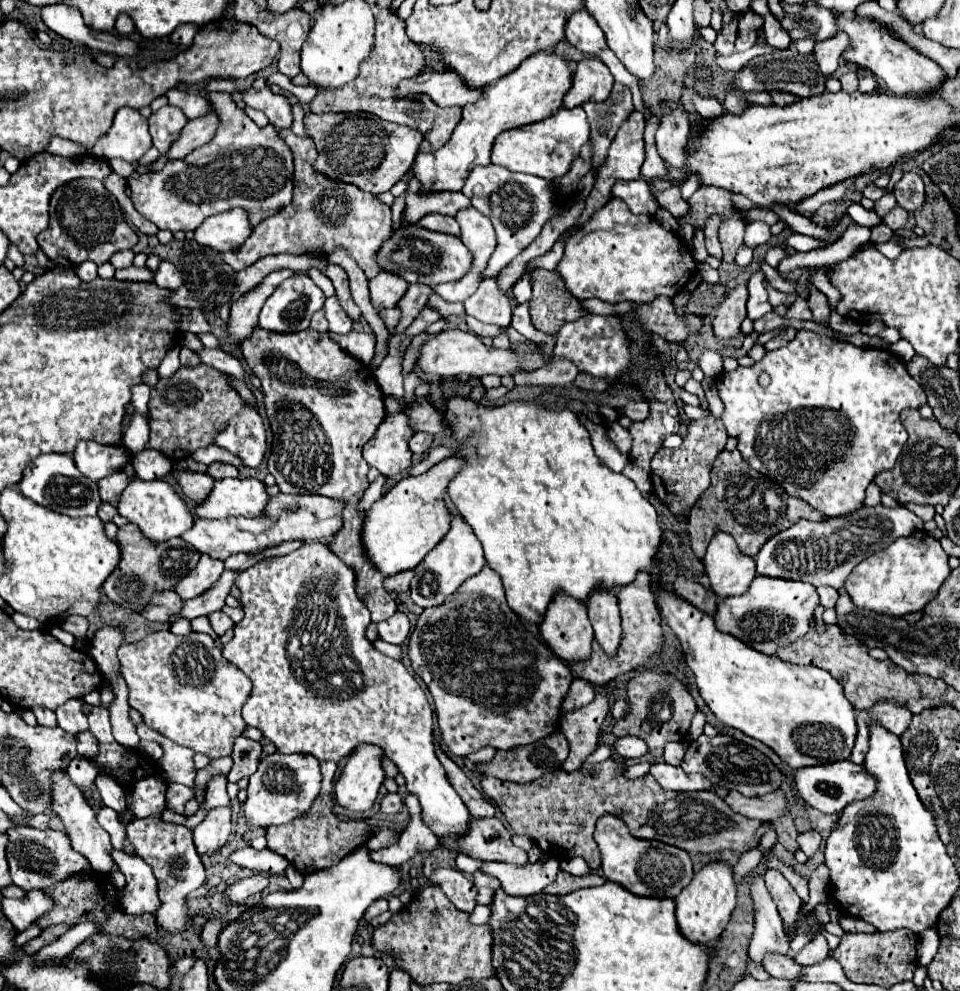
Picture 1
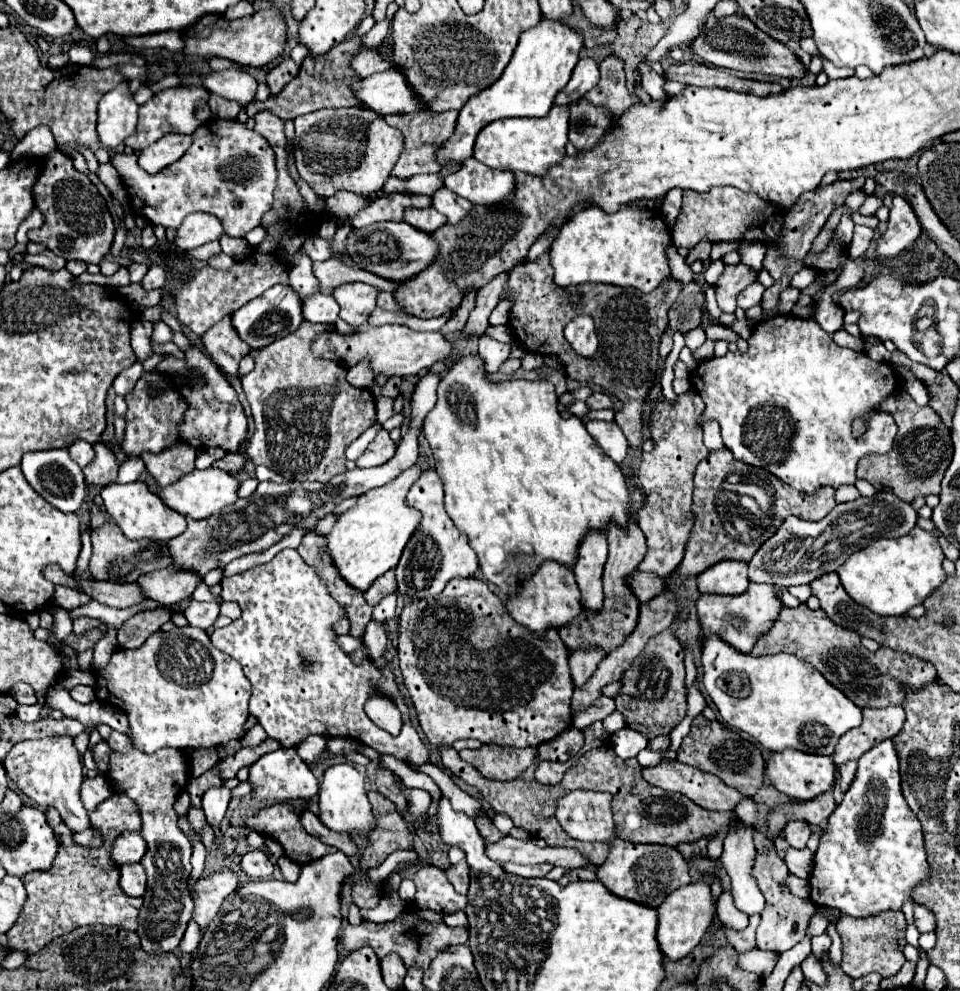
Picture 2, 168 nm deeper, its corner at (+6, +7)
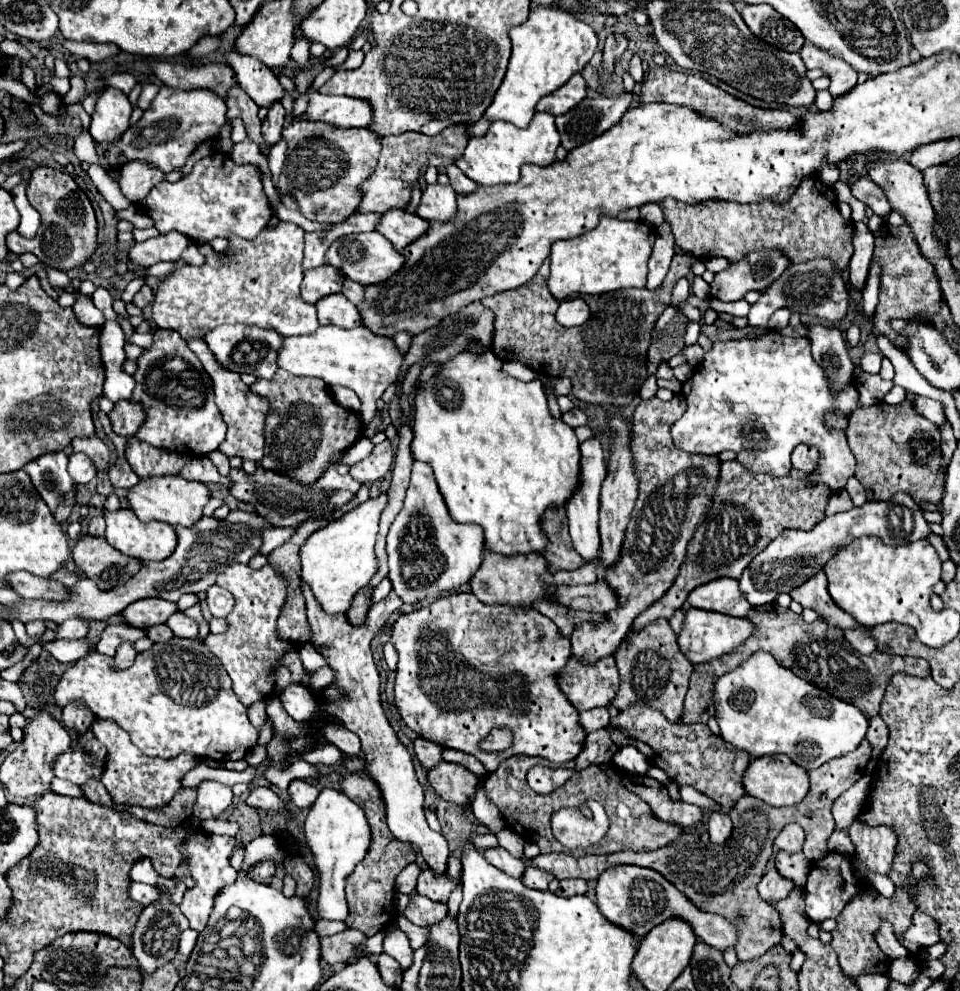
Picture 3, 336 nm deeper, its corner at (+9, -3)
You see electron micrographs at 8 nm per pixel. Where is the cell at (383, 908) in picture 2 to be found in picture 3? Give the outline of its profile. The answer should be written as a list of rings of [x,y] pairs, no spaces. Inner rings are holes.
[[[315,920],[315,930],[319,936],[329,936],[343,932],[347,926],[343,922],[333,922],[333,920]]]

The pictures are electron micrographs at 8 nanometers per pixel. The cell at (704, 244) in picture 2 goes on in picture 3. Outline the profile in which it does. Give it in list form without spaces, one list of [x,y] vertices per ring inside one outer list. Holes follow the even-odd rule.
[[[675,254],[673,262],[671,262],[671,270],[667,274],[667,280],[655,288],[655,290],[647,290],[647,288],[623,288],[617,292],[607,292],[607,294],[599,294],[599,296],[583,296],[583,300],[589,306],[589,320],[577,328],[565,328],[555,320],[555,310],[559,306],[557,298],[549,292],[547,288],[547,278],[549,278],[549,260],[543,262],[543,266],[539,268],[539,272],[535,274],[535,278],[531,278],[531,282],[515,288],[515,290],[507,290],[495,296],[487,296],[483,298],[483,306],[491,308],[495,312],[495,348],[491,342],[491,350],[501,358],[501,360],[517,360],[527,364],[529,368],[533,368],[535,372],[547,374],[547,376],[567,376],[573,380],[573,396],[577,400],[589,402],[589,404],[599,404],[599,406],[627,406],[633,400],[633,394],[637,394],[639,386],[647,380],[647,348],[651,344],[651,332],[653,326],[659,318],[659,314],[669,306],[669,298],[671,298],[671,290],[673,290],[673,282],[679,280],[681,276],[685,276],[691,270],[691,264],[698,259],[691,254]]]

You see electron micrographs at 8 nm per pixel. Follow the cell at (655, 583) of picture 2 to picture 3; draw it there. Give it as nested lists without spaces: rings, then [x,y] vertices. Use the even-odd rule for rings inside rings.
[[[603,580],[589,586],[557,586],[553,598],[557,604],[573,610],[607,614],[609,610],[617,608],[617,594]]]

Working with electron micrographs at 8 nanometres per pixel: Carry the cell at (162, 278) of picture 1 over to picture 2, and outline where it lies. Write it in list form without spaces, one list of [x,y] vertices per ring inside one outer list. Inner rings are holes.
[[[154,264],[154,266],[150,266],[148,274],[144,276],[142,286],[144,286],[146,290],[154,290],[154,288],[162,288],[164,282],[166,282],[166,272],[164,272],[164,268]]]

